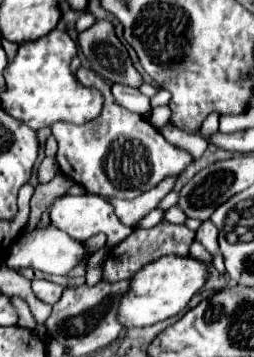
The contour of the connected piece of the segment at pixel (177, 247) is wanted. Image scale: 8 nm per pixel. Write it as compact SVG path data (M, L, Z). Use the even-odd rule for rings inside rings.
M161 222L149 230L133 230L131 236L127 236L125 240L121 240L105 258L103 262L103 282L121 282L121 280L129 280L133 274L133 266L139 268L147 262L153 262L161 256L167 254L175 254L175 256L189 256L189 248L195 240L195 232L189 230L185 224L177 226L177 224L169 224L169 222Z

